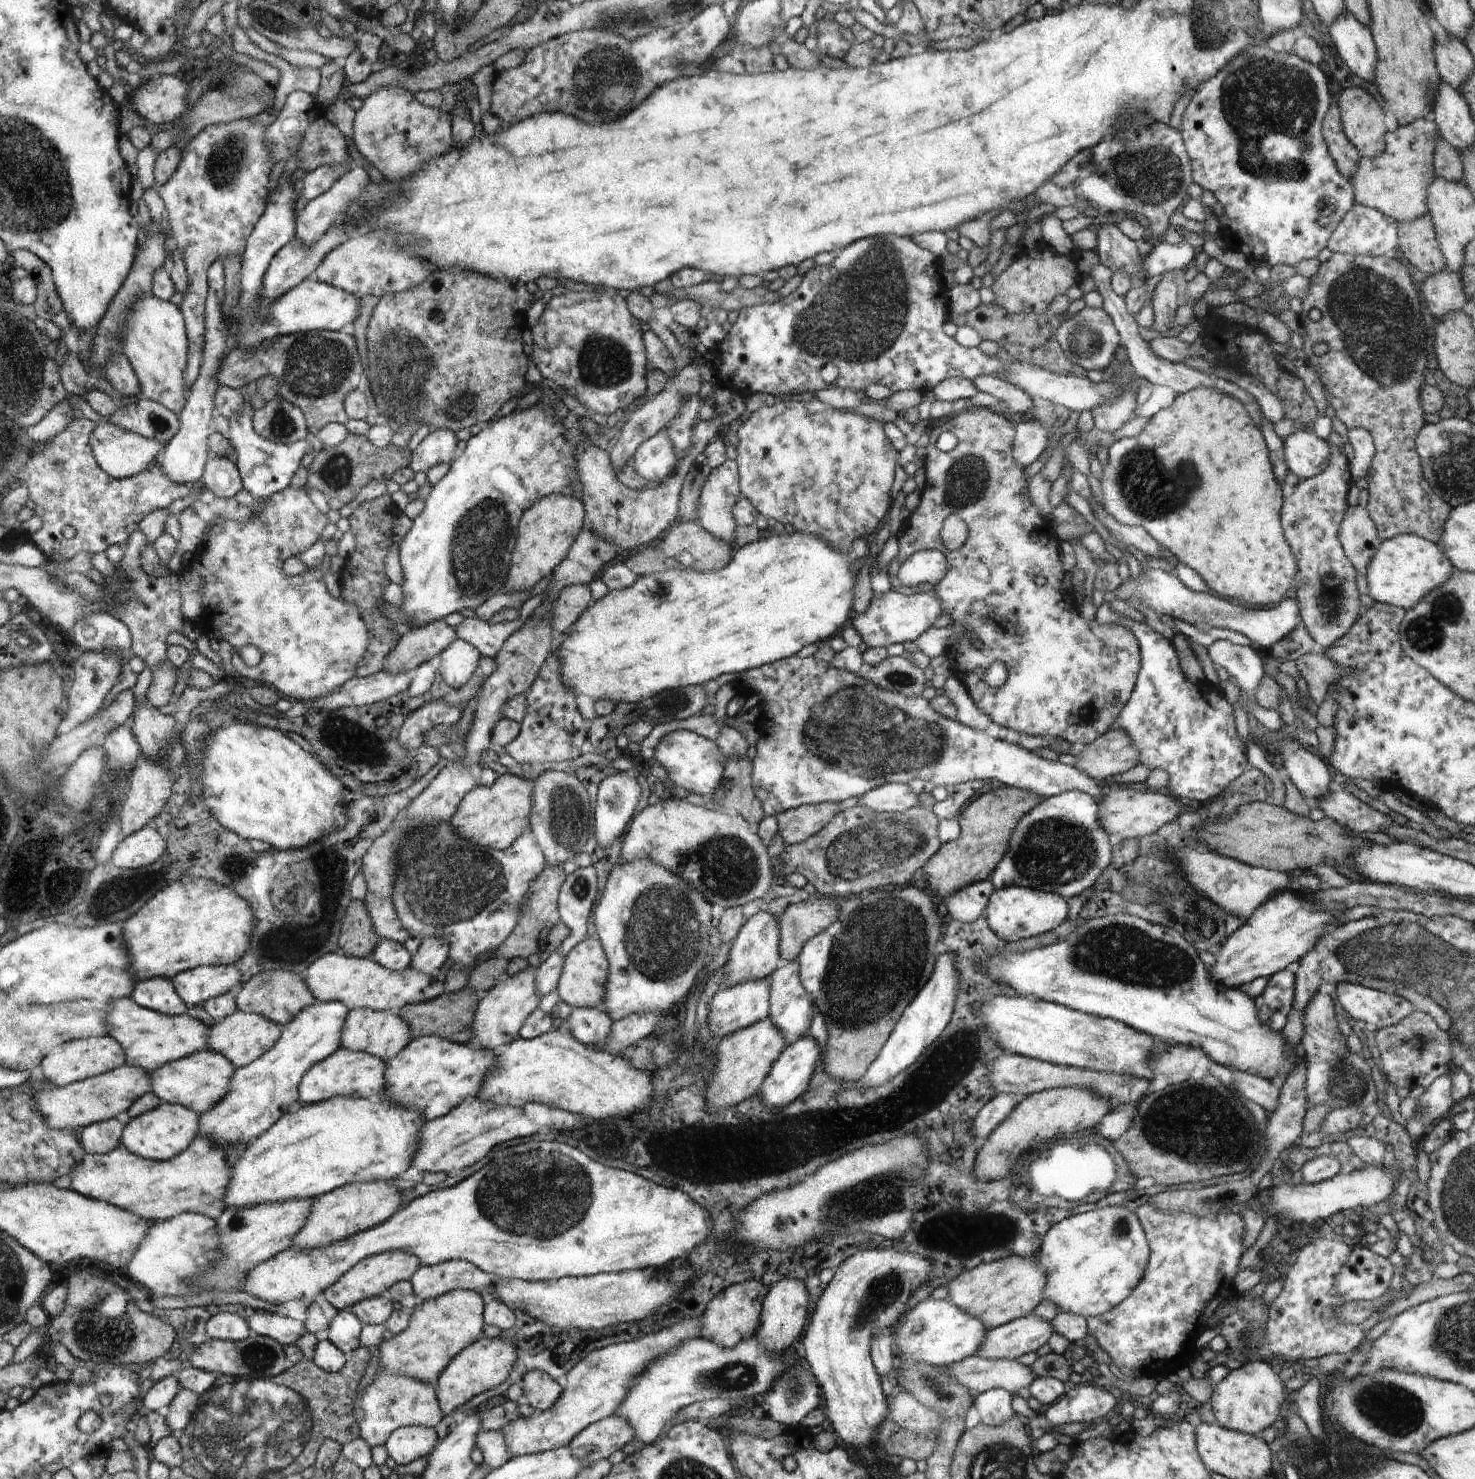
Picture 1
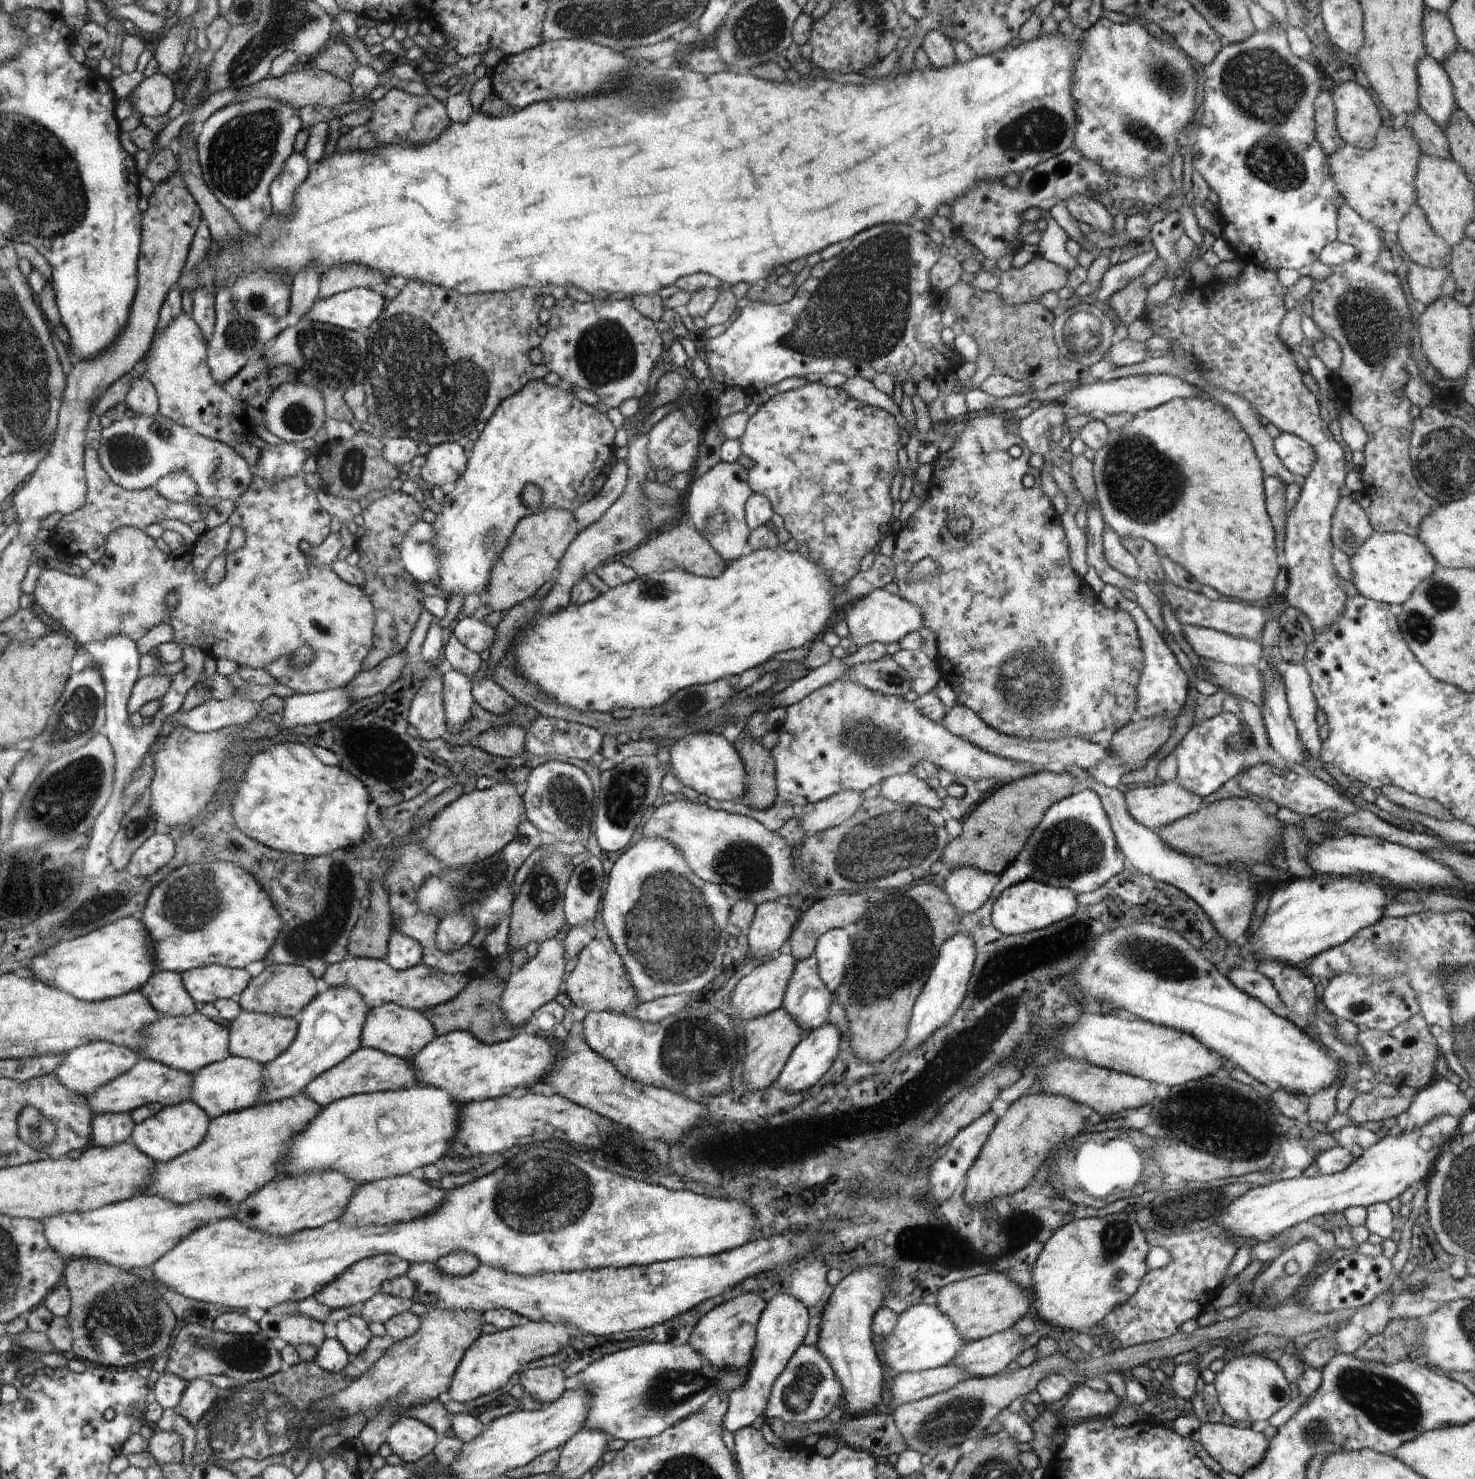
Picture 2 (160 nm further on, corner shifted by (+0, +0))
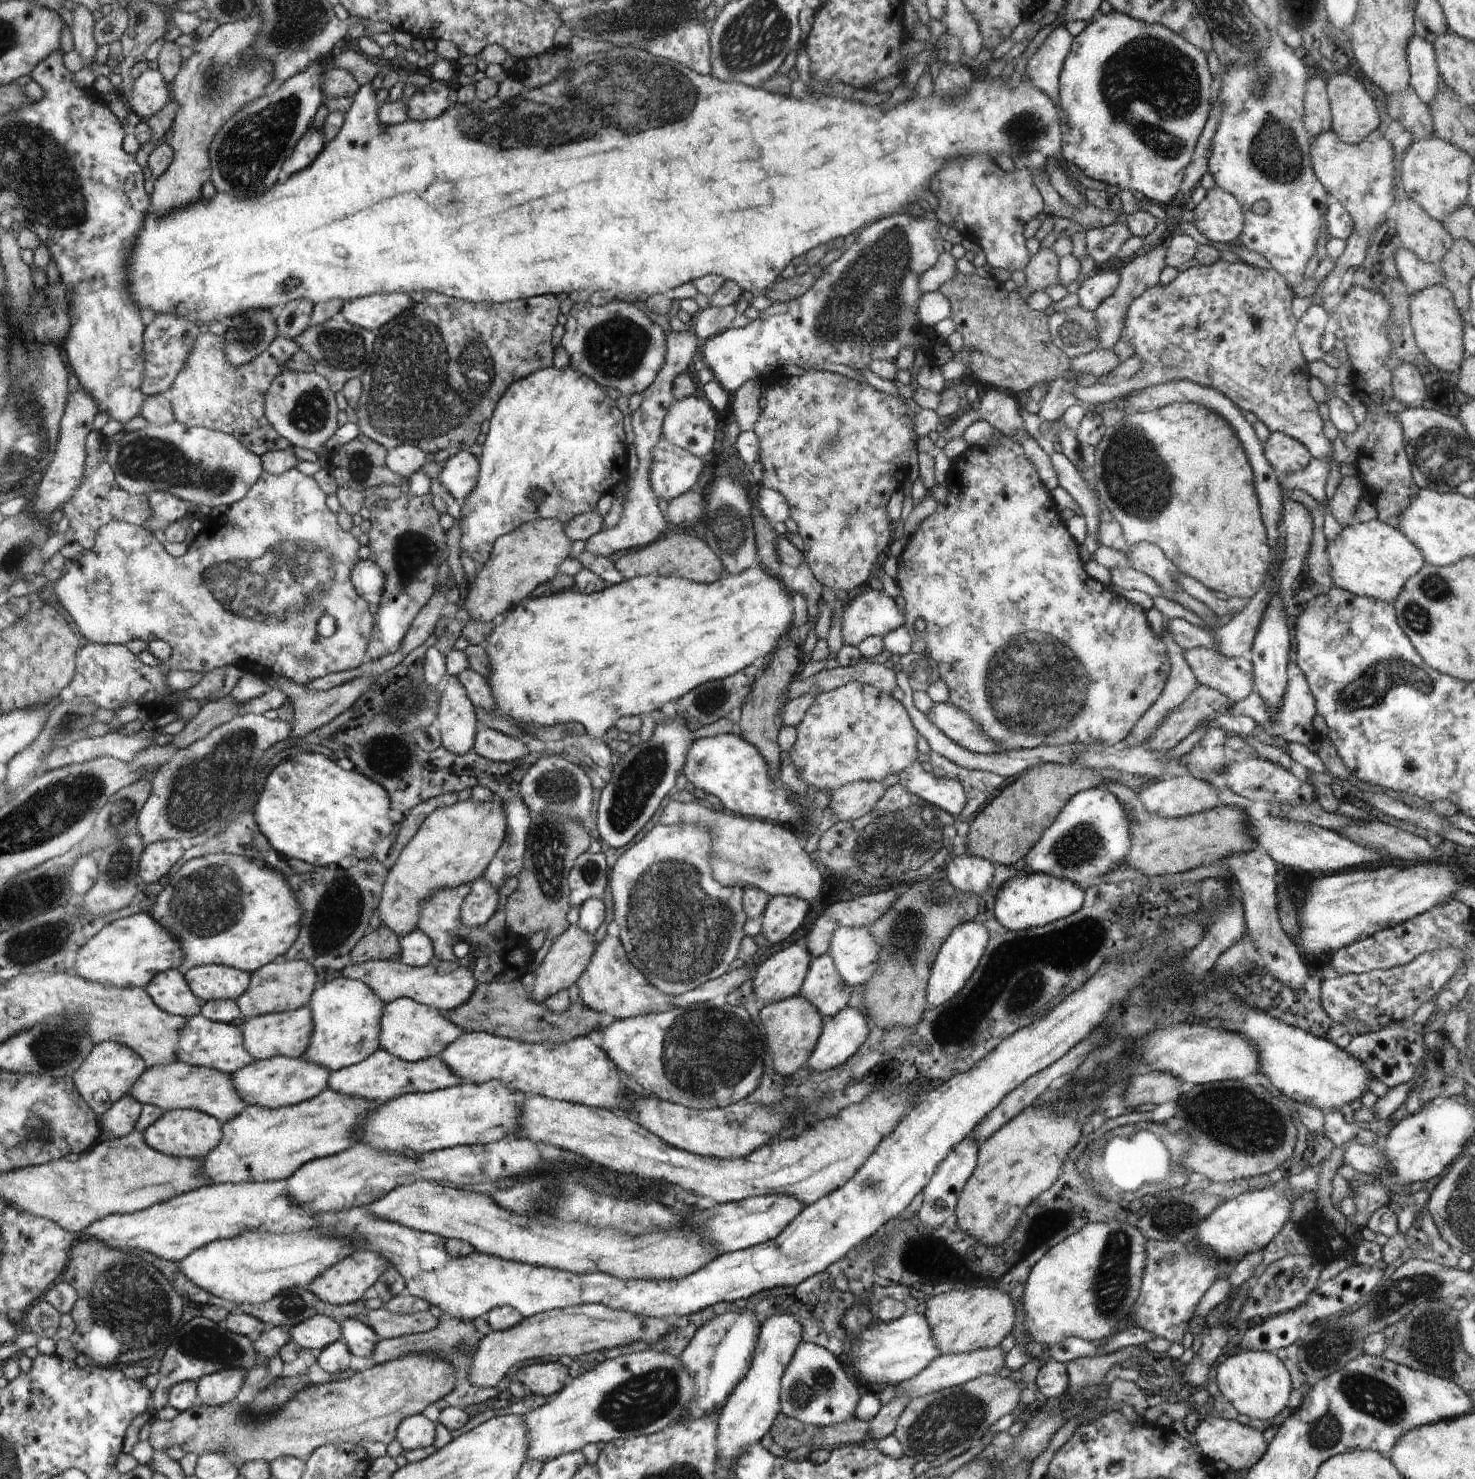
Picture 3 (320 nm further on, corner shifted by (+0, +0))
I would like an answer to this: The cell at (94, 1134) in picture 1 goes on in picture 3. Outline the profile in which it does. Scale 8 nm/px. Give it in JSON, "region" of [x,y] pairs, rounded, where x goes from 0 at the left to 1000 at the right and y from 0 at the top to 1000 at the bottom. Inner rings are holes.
{"region":[[[91,740],[85,741],[71,754],[69,763],[73,765],[73,769],[81,769],[91,765],[98,748]]]}

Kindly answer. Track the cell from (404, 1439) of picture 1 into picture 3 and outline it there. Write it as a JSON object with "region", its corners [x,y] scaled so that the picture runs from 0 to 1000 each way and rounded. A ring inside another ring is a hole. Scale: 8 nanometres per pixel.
{"region":[[[286,955],[274,959],[270,966],[269,972],[274,981],[291,978],[296,971],[295,961]]]}

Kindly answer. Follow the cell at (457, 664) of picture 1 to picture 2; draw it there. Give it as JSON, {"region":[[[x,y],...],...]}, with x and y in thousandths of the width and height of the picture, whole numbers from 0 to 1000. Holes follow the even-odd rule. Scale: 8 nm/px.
{"region":[[[304,453],[300,456],[300,477],[303,494],[311,496],[319,486],[322,473],[320,469],[319,458],[310,453]]]}

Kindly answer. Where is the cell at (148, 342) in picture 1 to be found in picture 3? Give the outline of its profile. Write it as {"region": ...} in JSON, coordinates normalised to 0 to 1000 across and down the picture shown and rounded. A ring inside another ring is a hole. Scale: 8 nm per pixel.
{"region":[[[144,224],[137,225],[129,240],[128,248],[121,254],[121,256],[119,257],[119,261],[117,262],[115,265],[115,270],[117,270],[119,275],[120,284],[129,289],[140,289],[159,295],[164,300],[167,301],[176,309],[179,308],[182,305],[198,303],[197,300],[193,295],[191,295],[189,293],[186,291],[186,289],[182,285],[179,280],[179,268],[186,255],[192,252],[194,246],[203,235],[204,233],[202,231],[188,226],[180,237],[173,241],[169,245],[163,246],[163,248],[161,248],[155,245],[151,227],[145,226]]]}

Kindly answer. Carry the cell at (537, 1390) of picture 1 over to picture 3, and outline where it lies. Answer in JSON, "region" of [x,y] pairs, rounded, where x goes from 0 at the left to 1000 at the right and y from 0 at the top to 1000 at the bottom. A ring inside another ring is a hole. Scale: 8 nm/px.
{"region":[[[369,921],[352,925],[349,931],[361,942],[372,945],[383,938],[385,930],[385,924],[381,922]]]}

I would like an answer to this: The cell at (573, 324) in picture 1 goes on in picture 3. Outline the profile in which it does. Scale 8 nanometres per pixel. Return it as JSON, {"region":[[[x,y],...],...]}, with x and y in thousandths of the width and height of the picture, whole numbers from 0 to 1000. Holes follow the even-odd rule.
{"region":[[[418,201],[409,207],[401,206],[399,204],[389,205],[384,215],[380,234],[384,237],[386,240],[386,247],[389,249],[397,252],[409,262],[420,264],[423,268],[437,265],[444,258],[447,249],[449,249],[449,246],[451,245],[450,239],[449,239],[449,234],[452,234],[450,233],[450,224],[430,206],[420,204]]]}

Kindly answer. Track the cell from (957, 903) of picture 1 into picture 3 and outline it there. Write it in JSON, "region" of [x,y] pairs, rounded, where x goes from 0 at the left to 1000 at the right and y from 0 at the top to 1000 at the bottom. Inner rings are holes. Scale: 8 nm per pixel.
{"region":[[[656,576],[647,579],[641,584],[642,594],[648,601],[665,606],[674,592],[674,585]]]}

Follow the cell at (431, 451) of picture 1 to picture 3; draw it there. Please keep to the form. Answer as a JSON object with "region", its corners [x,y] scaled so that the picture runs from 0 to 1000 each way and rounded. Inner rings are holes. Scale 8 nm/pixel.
{"region":[[[317,304],[311,305],[301,313],[298,323],[309,338],[316,338],[325,324],[324,311]]]}

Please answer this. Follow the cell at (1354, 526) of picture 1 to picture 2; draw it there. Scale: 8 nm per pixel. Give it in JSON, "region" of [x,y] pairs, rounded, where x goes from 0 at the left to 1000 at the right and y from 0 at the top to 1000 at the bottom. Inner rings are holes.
{"region":[[[917,334],[910,336],[904,344],[902,366],[915,377],[932,360],[927,347]]]}

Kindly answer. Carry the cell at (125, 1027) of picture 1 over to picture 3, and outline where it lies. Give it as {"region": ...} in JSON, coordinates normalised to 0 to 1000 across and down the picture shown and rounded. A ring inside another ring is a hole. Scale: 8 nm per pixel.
{"region":[[[138,686],[130,688],[129,690],[121,706],[121,717],[124,719],[146,722],[158,727],[173,718],[174,715],[165,707],[164,694],[142,690]]]}

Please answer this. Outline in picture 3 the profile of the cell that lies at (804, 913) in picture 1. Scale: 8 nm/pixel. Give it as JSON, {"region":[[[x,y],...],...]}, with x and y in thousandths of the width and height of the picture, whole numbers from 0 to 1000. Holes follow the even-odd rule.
{"region":[[[606,600],[598,602],[594,604],[583,606],[576,610],[567,610],[560,614],[550,630],[545,635],[551,648],[560,646],[564,638],[565,631],[569,627],[590,627],[594,624],[601,615],[607,611],[608,608]]]}

